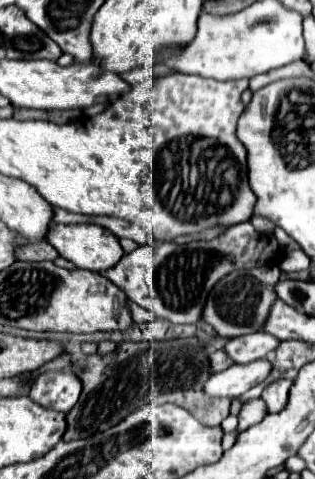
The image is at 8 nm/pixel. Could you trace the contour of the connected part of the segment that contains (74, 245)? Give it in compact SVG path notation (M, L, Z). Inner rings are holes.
M53 223L49 233L45 235L45 241L51 243L63 259L67 259L67 261L71 261L77 267L87 269L87 271L111 269L123 257L123 249L119 245L119 239L95 223L71 223L71 225Z

